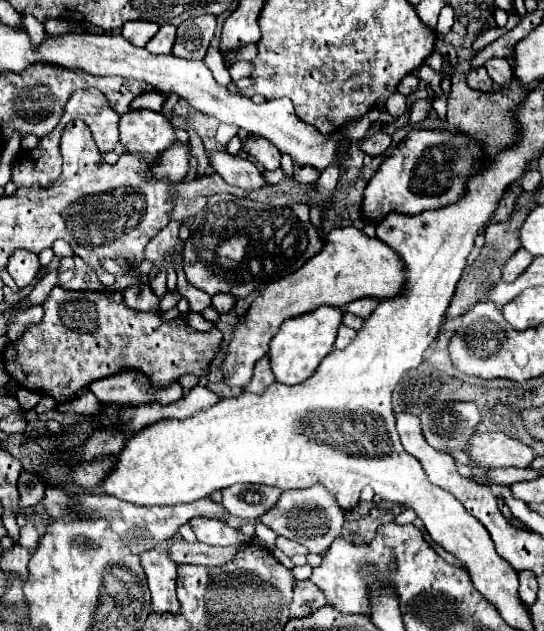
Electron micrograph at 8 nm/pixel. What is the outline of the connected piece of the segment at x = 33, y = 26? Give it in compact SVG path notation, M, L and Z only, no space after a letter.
M21 16L21 24L27 28L27 32L31 32L31 40L35 40L35 44L39 44L39 40L43 40L45 28L35 16Z

